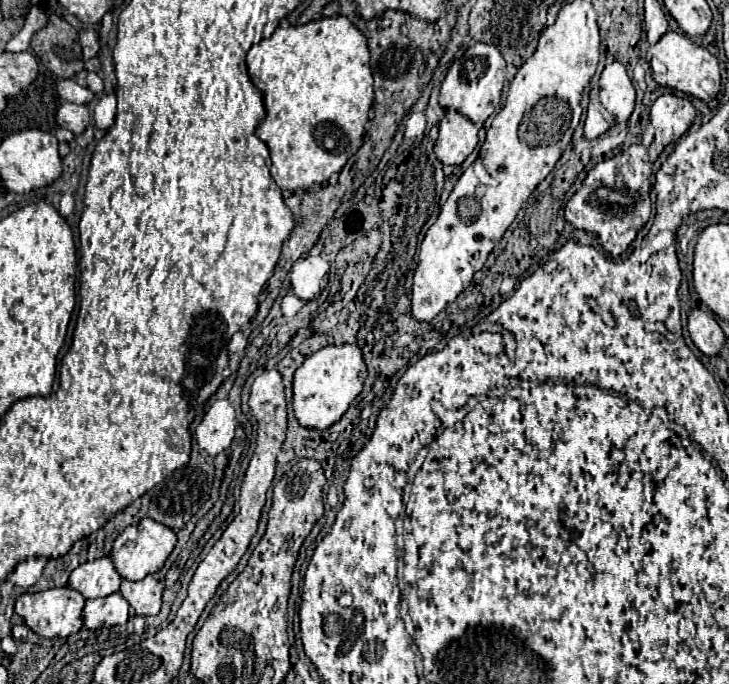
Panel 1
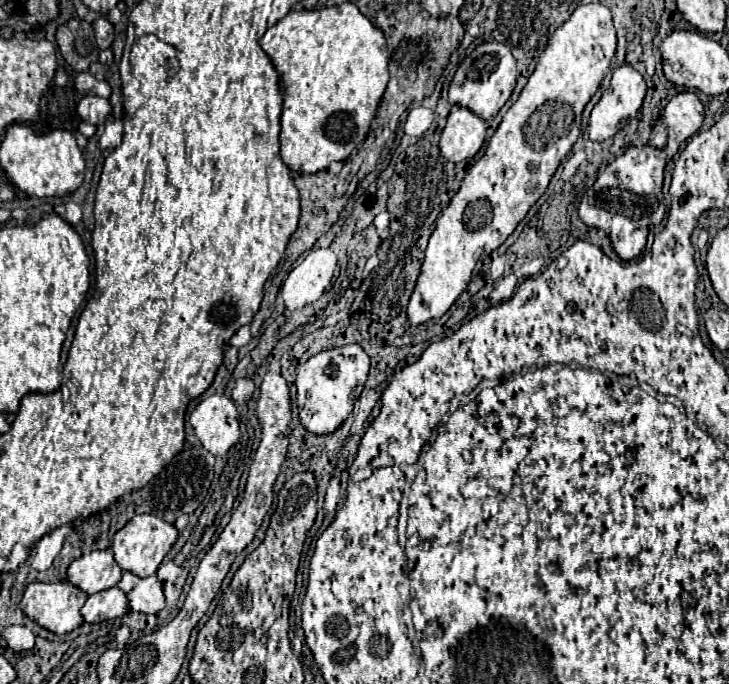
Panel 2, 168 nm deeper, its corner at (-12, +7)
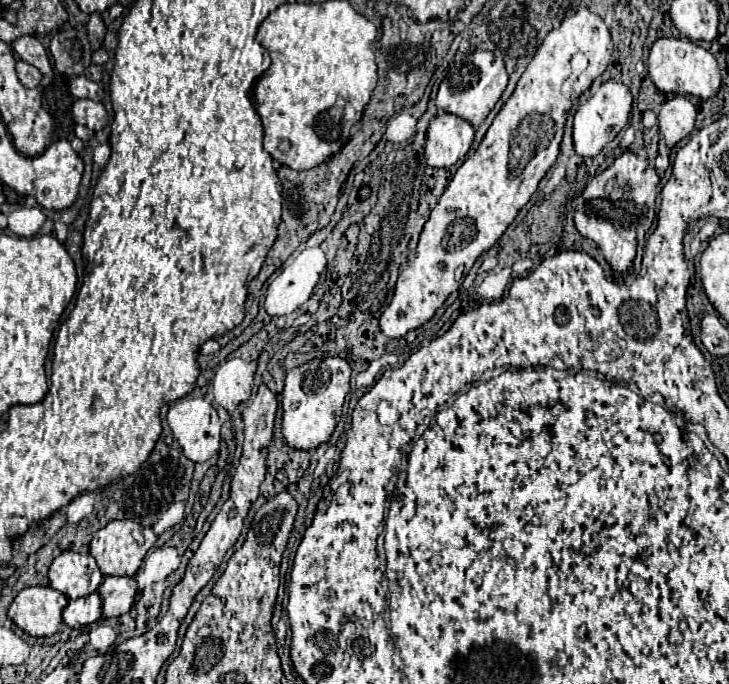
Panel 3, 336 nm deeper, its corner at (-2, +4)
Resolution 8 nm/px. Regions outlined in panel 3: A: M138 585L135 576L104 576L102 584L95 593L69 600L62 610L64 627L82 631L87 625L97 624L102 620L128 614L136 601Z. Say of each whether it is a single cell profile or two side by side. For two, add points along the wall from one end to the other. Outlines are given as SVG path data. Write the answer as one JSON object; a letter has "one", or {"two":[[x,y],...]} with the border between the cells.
{"A":{"two":[[97,592],[101,600],[102,619]]}}

